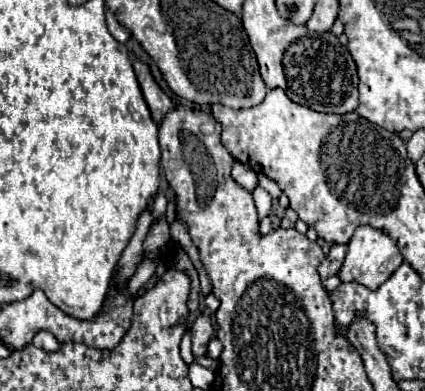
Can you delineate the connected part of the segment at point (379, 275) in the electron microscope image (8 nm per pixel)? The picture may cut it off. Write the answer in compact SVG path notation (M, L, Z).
M362 225L356 229L352 241L348 243L348 253L344 259L344 267L340 269L338 277L342 281L354 281L360 283L368 289L378 289L384 281L388 281L388 277L402 265L402 257L400 251L396 247L396 243L380 229L374 229L370 225Z

